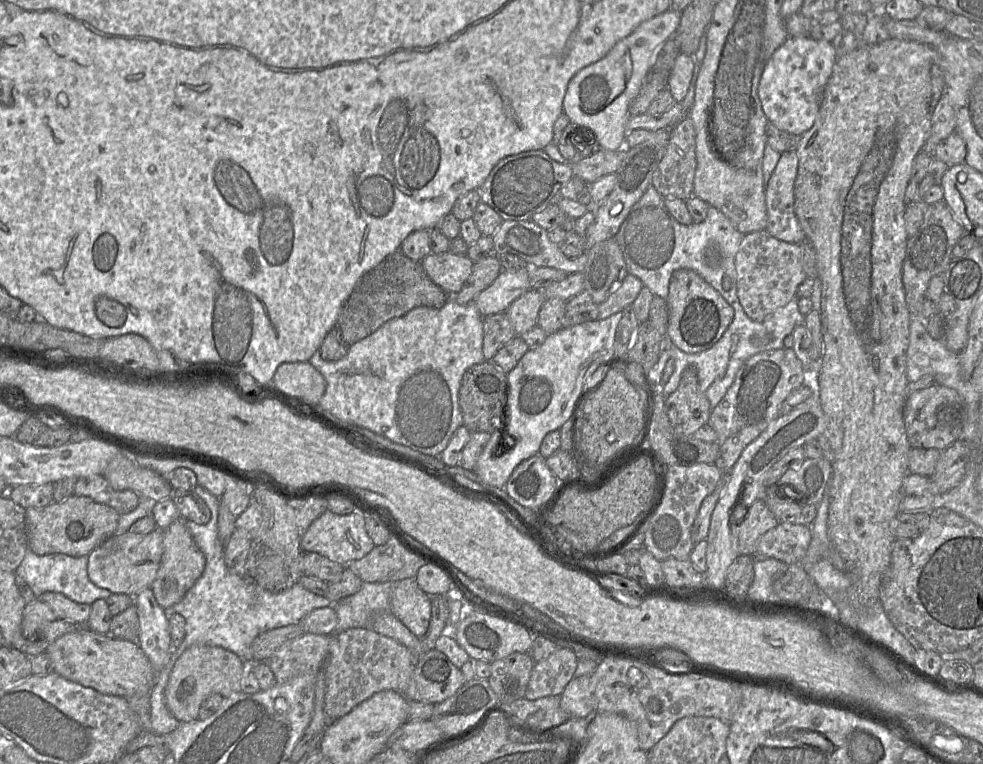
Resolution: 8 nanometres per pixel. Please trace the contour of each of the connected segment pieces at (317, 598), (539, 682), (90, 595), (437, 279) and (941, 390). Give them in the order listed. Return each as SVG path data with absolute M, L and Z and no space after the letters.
M199 484L193 492L207 505L211 513L211 517L206 524L197 524L190 520L185 521L193 540L205 557L205 567L201 576L181 601L170 610L170 612L182 615L185 618L186 625L182 643L178 648L172 649L167 663L157 673L151 689L152 732L160 736L165 736L180 725L180 722L166 706L165 688L174 664L189 647L198 644L218 646L235 653L245 663L260 663L252 661L251 652L251 645L258 635L274 628L300 623L314 609L332 605L326 597L307 590L299 583L295 583L283 592L272 593L256 585L250 578L240 576L234 570L230 570L224 559L224 545L218 536L220 499Z
M559 648L547 659L535 662L524 698L560 696L575 677L577 665L577 656L568 648Z
M27 548L24 558L14 573L20 576L38 598L44 592L61 593L77 603L91 605L94 601L106 600L112 593L92 583L87 575L88 555L73 557L62 553L37 555Z
M451 252L428 254L421 260L427 276L448 295L458 293L472 272L473 262L467 255Z
M938 384L911 393L904 406L904 428L913 448L943 451L959 440L966 418L967 406L960 394Z

